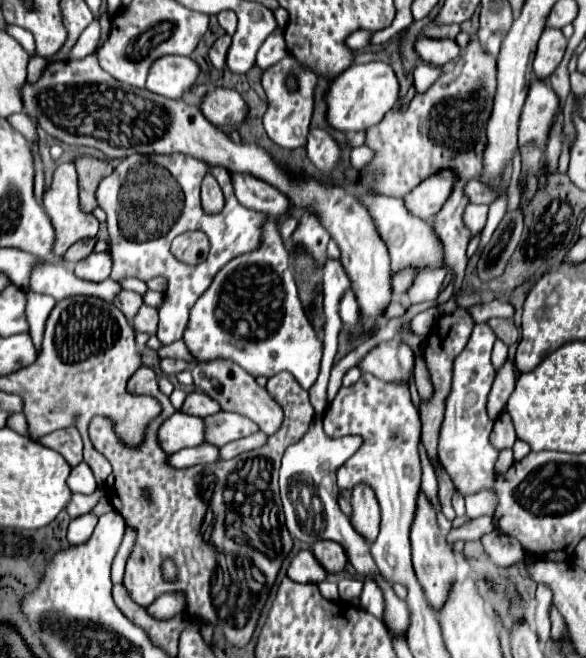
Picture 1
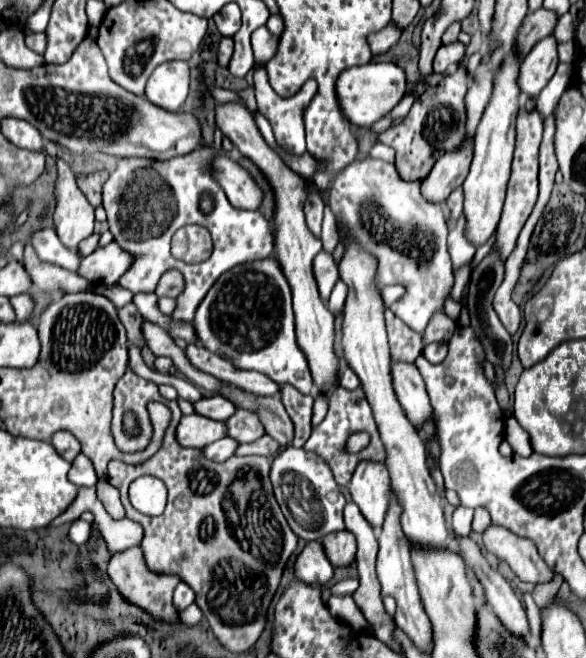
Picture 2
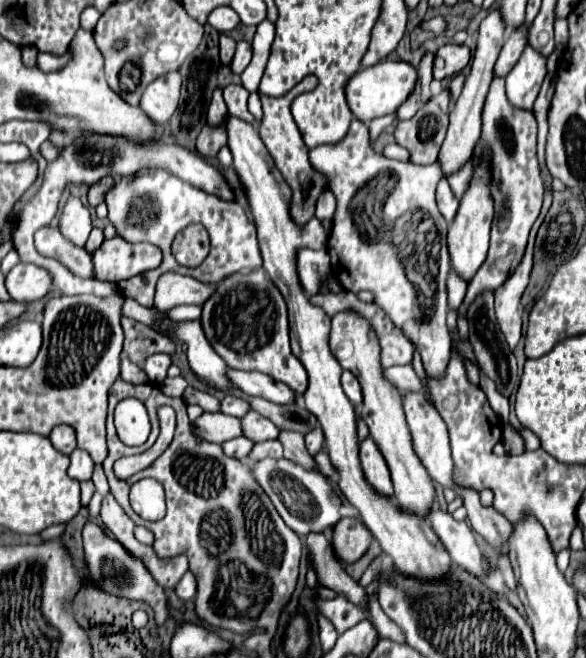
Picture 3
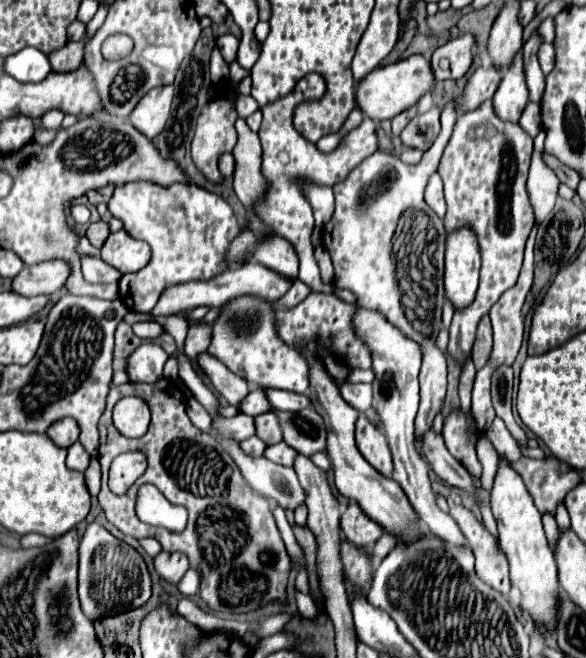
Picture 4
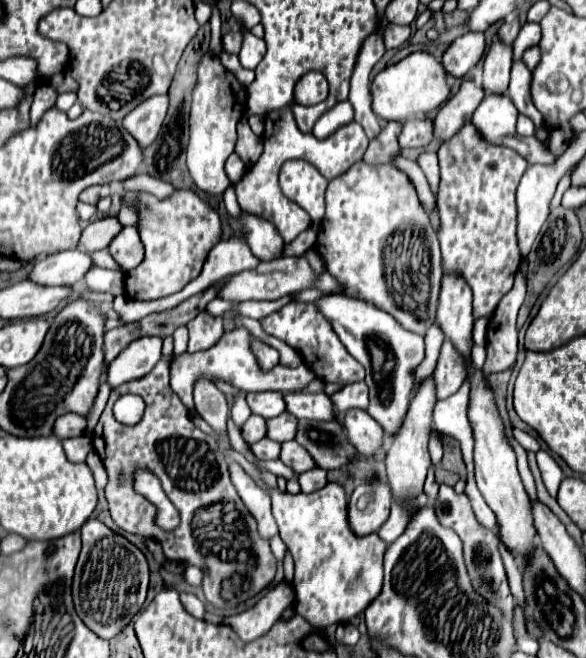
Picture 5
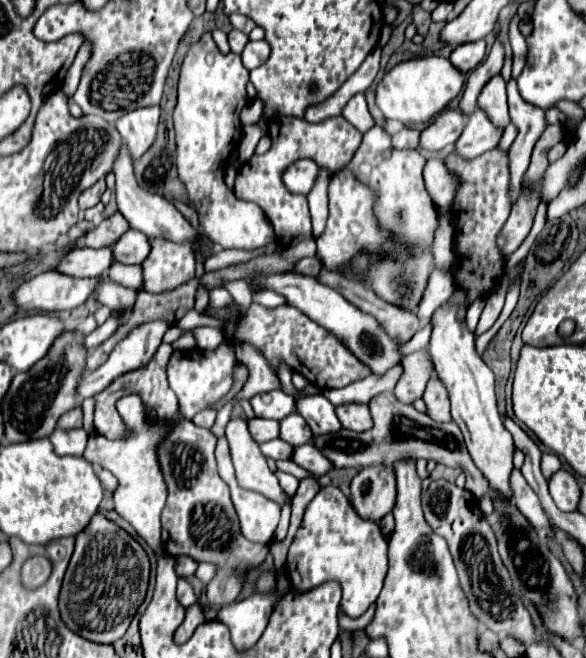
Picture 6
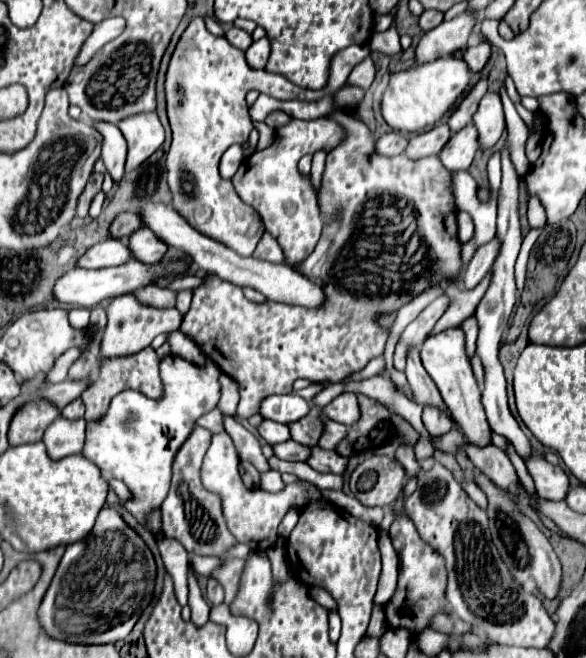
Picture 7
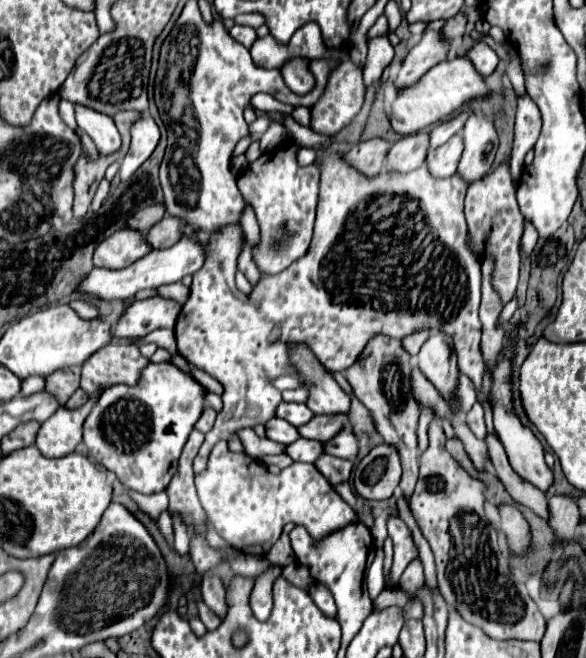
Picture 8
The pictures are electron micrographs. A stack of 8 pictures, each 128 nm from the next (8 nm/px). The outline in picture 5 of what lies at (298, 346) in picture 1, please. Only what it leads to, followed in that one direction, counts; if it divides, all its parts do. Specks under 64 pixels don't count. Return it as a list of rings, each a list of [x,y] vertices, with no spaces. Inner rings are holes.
[[[238,326],[234,332],[222,334],[222,338],[208,350],[204,352],[184,352],[180,356],[174,356],[172,366],[170,366],[170,378],[172,378],[172,390],[180,396],[180,400],[184,402],[184,406],[194,412],[194,402],[192,402],[192,392],[198,380],[214,380],[220,378],[228,384],[232,384],[238,390],[244,392],[262,392],[262,390],[278,390],[278,392],[296,392],[302,390],[310,380],[314,380],[312,372],[308,372],[308,368],[298,366],[298,368],[284,368],[284,366],[276,366],[270,372],[262,372],[258,362],[254,360],[250,346],[248,346],[248,338],[250,332],[242,326]]]

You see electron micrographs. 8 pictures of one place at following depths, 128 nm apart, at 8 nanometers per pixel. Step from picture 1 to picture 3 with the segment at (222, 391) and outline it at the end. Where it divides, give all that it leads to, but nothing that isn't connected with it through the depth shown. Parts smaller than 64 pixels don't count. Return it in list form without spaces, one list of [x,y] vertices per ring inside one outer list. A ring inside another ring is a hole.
[[[280,432],[280,442],[284,446],[284,458],[286,460],[290,460],[294,464],[300,464],[306,470],[320,472],[314,458],[306,450],[302,436],[296,436],[296,432]]]

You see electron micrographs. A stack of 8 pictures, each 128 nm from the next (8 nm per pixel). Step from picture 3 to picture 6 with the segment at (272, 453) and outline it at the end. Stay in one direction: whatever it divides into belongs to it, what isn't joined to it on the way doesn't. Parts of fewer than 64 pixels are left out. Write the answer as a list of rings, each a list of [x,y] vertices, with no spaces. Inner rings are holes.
[[[312,442],[310,444],[302,444],[302,446],[296,446],[292,460],[296,464],[300,464],[302,468],[310,470],[316,476],[322,476],[322,474],[326,474],[326,472],[332,470],[332,462]]]

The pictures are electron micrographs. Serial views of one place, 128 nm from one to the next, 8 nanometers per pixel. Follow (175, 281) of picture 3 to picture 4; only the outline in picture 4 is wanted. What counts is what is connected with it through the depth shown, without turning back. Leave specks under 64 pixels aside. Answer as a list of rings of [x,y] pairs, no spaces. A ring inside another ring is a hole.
[[[246,262],[238,268],[230,268],[206,282],[192,282],[192,284],[176,284],[176,288],[168,288],[168,292],[164,292],[164,296],[160,296],[158,304],[154,306],[154,310],[150,312],[152,316],[172,316],[172,314],[178,314],[182,310],[188,310],[188,308],[198,308],[198,306],[226,306],[228,302],[240,298],[240,296],[254,296],[254,298],[264,298],[268,302],[274,302],[278,298],[282,298],[288,288],[292,286],[292,278],[286,278],[286,276],[280,276],[278,272],[258,264],[258,262]]]

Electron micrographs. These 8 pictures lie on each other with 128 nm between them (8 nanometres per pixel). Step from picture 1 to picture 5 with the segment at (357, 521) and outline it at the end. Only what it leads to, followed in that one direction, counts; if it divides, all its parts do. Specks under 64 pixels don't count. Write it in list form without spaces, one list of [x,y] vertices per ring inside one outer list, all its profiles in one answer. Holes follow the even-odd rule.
[[[348,410],[344,414],[344,428],[362,456],[368,456],[376,462],[384,460],[384,430],[380,428],[380,424],[376,424],[376,420],[372,420],[366,410]]]

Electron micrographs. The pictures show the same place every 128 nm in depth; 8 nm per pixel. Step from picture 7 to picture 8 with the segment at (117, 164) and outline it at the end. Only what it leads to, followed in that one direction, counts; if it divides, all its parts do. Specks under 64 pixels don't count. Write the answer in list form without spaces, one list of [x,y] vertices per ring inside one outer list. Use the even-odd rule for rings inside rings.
[[[74,104],[74,114],[78,128],[94,140],[100,154],[112,154],[120,148],[120,134],[114,126],[114,120],[108,114],[96,112],[82,104]]]

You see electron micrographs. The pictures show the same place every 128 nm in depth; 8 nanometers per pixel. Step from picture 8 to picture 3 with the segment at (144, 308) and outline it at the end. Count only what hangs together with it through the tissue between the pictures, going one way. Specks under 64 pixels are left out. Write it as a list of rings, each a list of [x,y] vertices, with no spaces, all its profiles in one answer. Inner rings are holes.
[[[46,226],[36,232],[36,248],[40,254],[50,256],[72,268],[72,272],[80,278],[94,278],[92,254],[86,248],[74,246],[68,238],[62,236],[58,228]],[[152,354],[144,362],[144,372],[152,384],[162,384],[166,378],[166,370],[170,366],[168,354]]]

